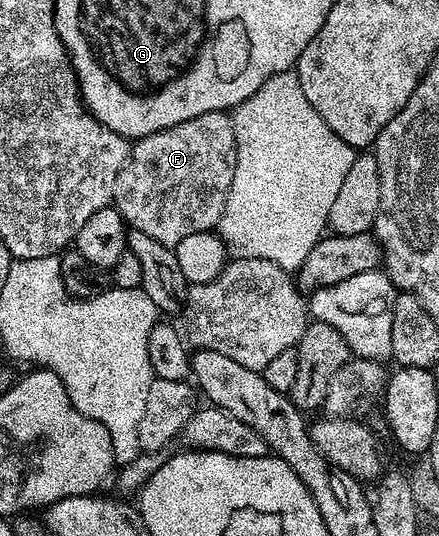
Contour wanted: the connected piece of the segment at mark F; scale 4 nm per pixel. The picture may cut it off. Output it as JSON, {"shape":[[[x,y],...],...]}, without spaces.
{"shape":[[[226,112],[200,114],[196,118],[188,118],[188,122],[180,122],[180,126],[172,126],[168,130],[148,134],[143,140],[133,141],[130,157],[120,174],[116,174],[112,204],[130,228],[140,230],[148,234],[148,238],[156,238],[156,242],[174,248],[183,238],[188,238],[188,234],[217,229],[228,190],[232,186],[235,166],[233,119]]]}

